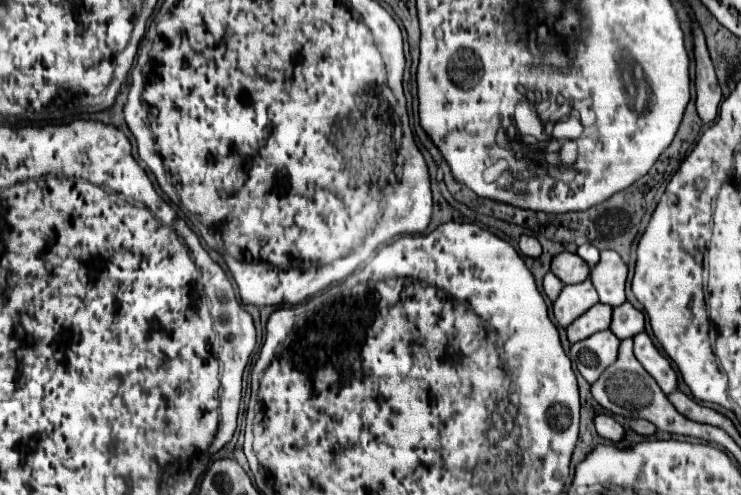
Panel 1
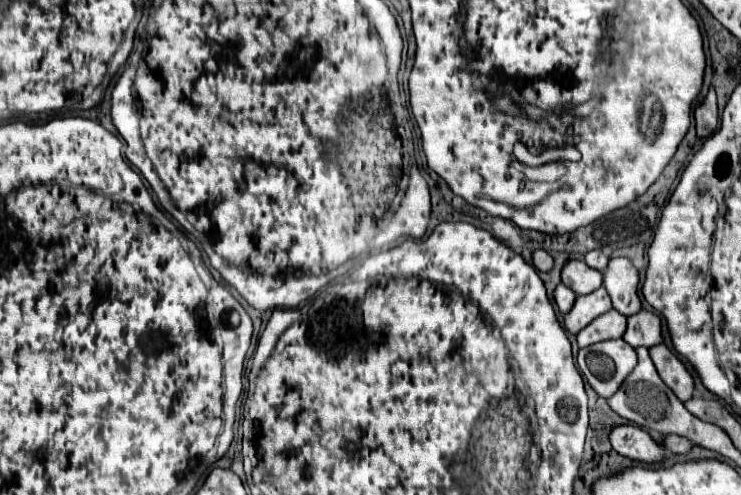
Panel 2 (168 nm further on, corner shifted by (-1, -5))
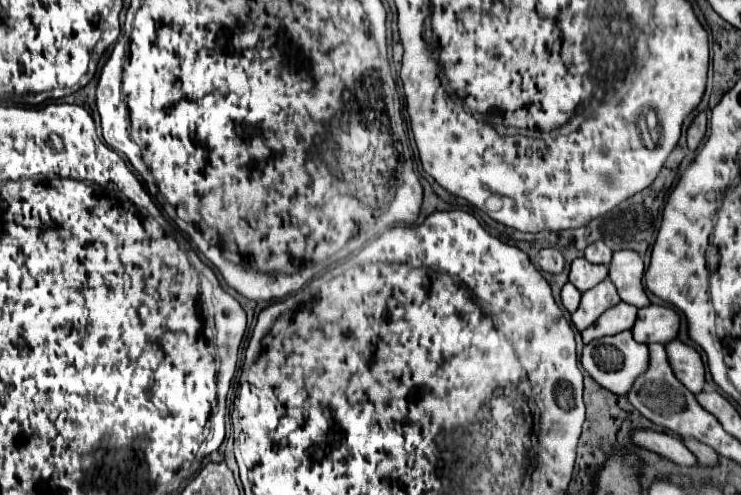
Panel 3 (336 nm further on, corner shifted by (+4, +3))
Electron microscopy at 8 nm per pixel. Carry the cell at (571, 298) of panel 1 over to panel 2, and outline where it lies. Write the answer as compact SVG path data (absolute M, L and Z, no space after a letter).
M599 287L597 291L589 293L589 295L579 295L577 301L573 303L573 311L563 315L565 327L569 333L579 333L585 325L589 325L595 317L599 317L601 313L609 311L609 295L603 287Z

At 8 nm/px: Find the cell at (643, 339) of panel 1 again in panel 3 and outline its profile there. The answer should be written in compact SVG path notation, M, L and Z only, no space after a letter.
M678 339L668 343L666 349L668 349L668 357L670 357L676 377L692 393L700 393L706 383L706 371L704 371L704 363L702 363L700 353L694 347L690 347Z

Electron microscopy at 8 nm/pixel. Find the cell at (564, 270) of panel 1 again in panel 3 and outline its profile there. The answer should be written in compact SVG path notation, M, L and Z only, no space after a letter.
M574 259L572 269L570 269L570 283L582 293L592 289L606 277L608 277L608 267L588 263L586 259Z

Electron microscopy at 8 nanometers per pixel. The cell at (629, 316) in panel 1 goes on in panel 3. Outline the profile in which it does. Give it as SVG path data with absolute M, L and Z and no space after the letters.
M648 305L638 311L632 335L640 343L668 343L678 337L680 315L666 305Z

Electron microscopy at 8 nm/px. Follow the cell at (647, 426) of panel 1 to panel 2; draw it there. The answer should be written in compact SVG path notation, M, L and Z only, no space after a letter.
M667 435L663 437L663 445L671 451L671 453L687 453L691 449L691 441L685 441L683 437L677 437L677 435Z

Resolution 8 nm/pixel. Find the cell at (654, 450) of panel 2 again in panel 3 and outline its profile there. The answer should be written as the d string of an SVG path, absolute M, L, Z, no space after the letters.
M634 431L634 443L642 449L650 449L650 451L656 451L668 459L672 459L674 463L678 465L686 465L686 467L692 467L692 465L698 465L698 459L696 455L684 447L684 443L676 437L670 437L666 433L656 433L656 431Z

